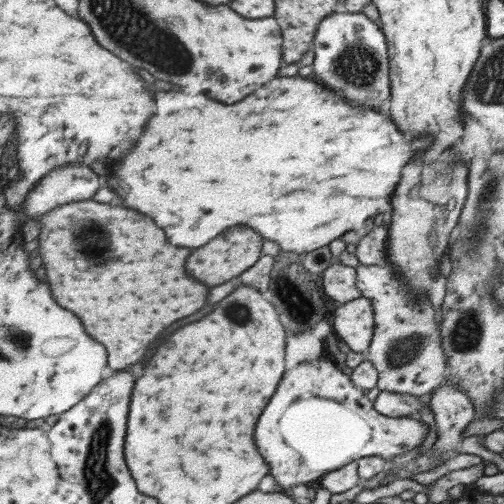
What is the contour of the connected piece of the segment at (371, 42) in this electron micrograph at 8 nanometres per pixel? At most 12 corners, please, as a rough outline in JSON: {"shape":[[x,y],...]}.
{"shape":[[364,13],[324,17],[314,72],[344,98],[390,96],[385,34]]}

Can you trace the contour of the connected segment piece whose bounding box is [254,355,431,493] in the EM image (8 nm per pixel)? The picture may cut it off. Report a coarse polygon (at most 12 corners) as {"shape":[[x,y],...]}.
{"shape":[[333,357],[286,372],[254,432],[288,493],[422,446]]}

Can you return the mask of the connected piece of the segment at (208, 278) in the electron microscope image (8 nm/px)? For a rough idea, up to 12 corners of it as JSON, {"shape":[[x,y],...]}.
{"shape":[[227,228],[194,250],[186,270],[206,286],[235,280],[261,256],[263,236]]}

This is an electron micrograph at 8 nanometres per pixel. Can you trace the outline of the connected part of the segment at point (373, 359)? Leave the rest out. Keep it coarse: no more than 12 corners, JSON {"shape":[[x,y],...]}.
{"shape":[[358,265],[374,309],[364,356],[382,391],[445,382],[436,308],[392,267]]}

